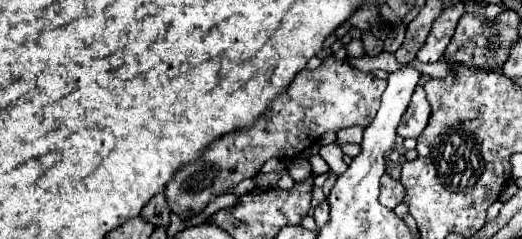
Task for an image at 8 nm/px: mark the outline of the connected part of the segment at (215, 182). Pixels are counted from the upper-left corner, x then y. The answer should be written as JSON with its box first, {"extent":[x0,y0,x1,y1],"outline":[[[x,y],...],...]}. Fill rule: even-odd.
{"extent":[164,54,386,216],"outline":[[[334,54],[326,56],[324,62],[316,70],[300,70],[296,74],[296,78],[292,80],[292,84],[270,102],[266,112],[252,126],[220,136],[218,140],[214,140],[210,146],[204,148],[200,160],[194,160],[190,164],[182,166],[174,174],[174,178],[168,182],[166,192],[164,192],[170,210],[180,216],[194,216],[194,214],[202,212],[212,198],[232,192],[234,186],[238,182],[242,182],[244,178],[254,178],[268,158],[296,158],[306,148],[316,144],[318,138],[326,132],[338,132],[342,128],[350,128],[356,124],[368,126],[370,120],[378,112],[378,100],[382,98],[384,88],[386,88],[386,80],[376,78],[372,72],[360,72],[346,58],[338,60]]]}

